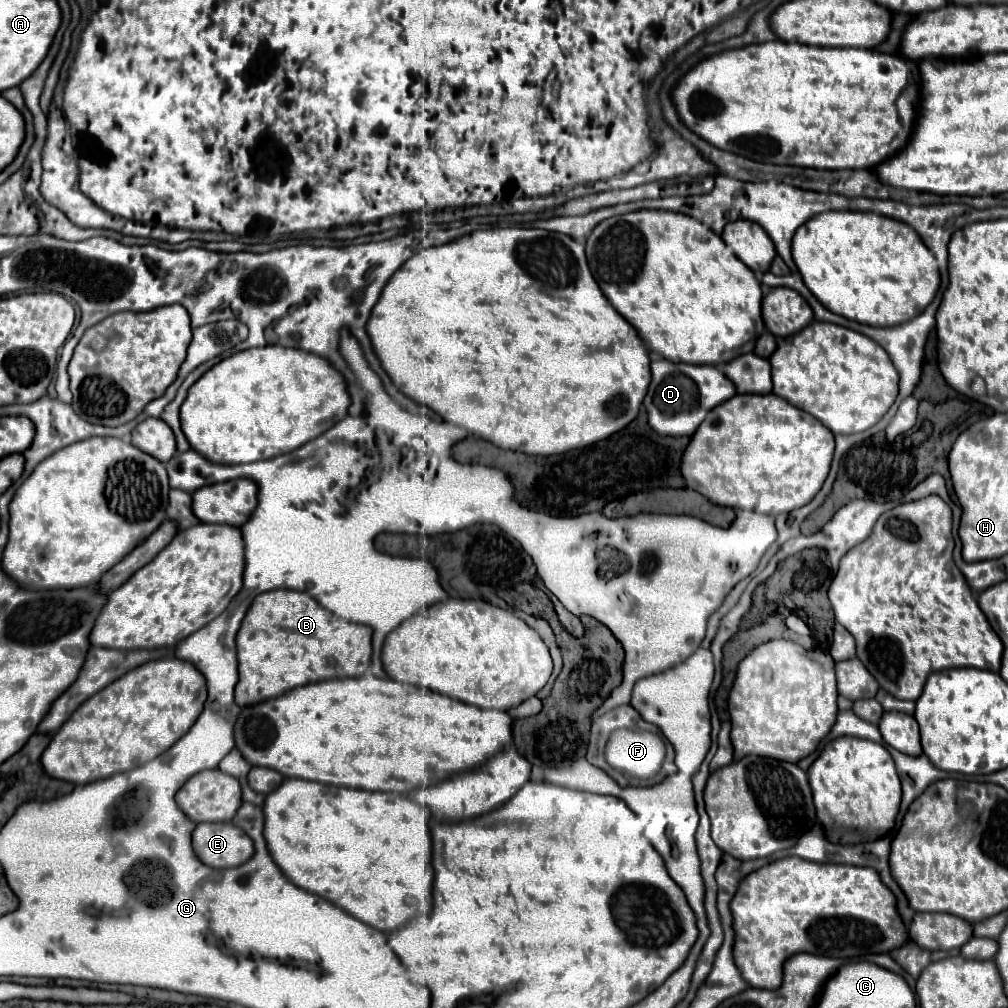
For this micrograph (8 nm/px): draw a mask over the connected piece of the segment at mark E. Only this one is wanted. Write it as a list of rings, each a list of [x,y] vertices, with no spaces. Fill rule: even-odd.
[[[200,823],[192,843],[198,859],[214,869],[238,867],[254,855],[254,841],[232,823]]]

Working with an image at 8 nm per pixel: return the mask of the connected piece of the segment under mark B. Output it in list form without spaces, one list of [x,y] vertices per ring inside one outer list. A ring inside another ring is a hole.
[[[276,589],[260,593],[236,635],[238,673],[236,705],[254,705],[284,695],[284,691],[342,677],[362,677],[372,661],[372,629],[340,619],[322,609],[308,593]],[[334,659],[334,665],[328,661]]]

